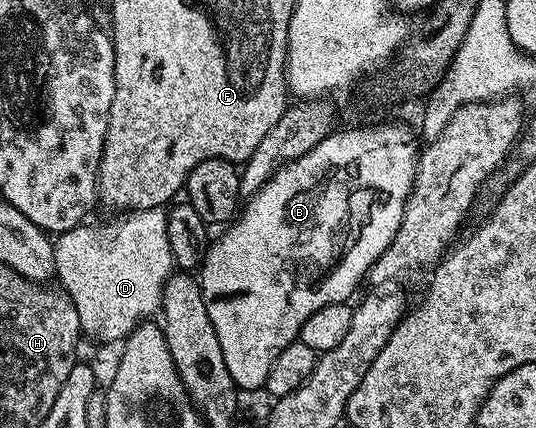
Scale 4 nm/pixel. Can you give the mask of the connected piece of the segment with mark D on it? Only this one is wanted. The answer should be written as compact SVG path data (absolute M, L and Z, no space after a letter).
M164 209L126 211L118 218L114 227L90 222L74 226L52 243L55 276L73 300L80 331L105 342L124 341L140 323L158 313L164 285L175 268Z

